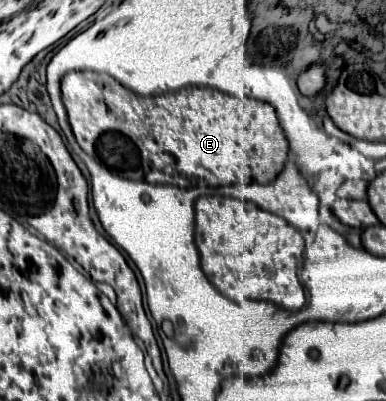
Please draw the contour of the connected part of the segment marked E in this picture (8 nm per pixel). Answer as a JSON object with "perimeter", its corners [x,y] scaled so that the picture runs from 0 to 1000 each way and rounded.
{"perimeter":[[[236,175],[174,180],[158,200],[158,239],[199,359],[225,389],[262,409],[277,404],[277,419],[313,444],[448,459],[464,469],[495,469],[516,454],[541,464],[640,464],[650,454],[702,454],[702,444],[733,424],[744,394],[749,364],[712,289],[712,269],[661,244],[624,249],[552,219],[474,219],[422,239],[360,239],[282,185]]]}

